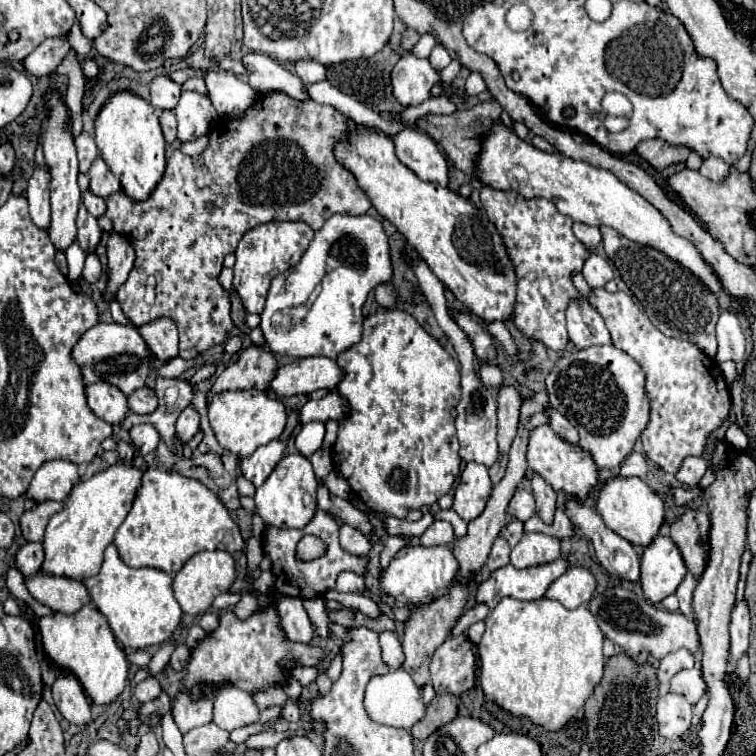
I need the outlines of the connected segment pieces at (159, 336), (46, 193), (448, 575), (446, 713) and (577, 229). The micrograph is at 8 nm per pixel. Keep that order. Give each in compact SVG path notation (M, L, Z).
M158 318L138 330L158 362L164 364L178 356L178 330L170 318Z
M36 168L28 180L26 198L30 204L30 218L42 230L48 230L50 222L50 190L48 190L50 174L44 168Z
M406 546L402 548L386 572L380 576L380 586L386 594L394 596L402 604L428 604L444 594L448 594L448 586L454 582L460 564L452 554L450 546Z
M436 694L432 704L426 708L426 716L410 730L416 740L426 740L428 734L436 732L440 726L452 722L458 716L460 698L452 694Z
M574 224L574 234L590 250L594 250L602 242L602 234L600 234L598 228L588 228L584 224Z

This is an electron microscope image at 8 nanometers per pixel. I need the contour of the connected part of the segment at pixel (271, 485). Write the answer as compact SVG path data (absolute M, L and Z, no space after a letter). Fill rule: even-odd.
M288 454L278 462L266 482L256 488L256 510L266 524L276 528L304 528L316 510L316 486L318 480L310 460L302 454Z

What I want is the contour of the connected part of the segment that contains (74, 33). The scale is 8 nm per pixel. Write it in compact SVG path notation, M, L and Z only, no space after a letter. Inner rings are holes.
M78 22L72 26L72 30L70 30L70 34L68 34L68 40L70 40L70 46L78 52L78 60L84 60L84 58L90 54L92 42L90 42L88 38L84 38L84 34L82 34L82 30L80 30L80 26L78 26Z

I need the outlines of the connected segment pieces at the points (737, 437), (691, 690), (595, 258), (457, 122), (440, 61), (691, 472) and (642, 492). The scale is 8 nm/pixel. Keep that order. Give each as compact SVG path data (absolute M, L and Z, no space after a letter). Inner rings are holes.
M730 422L728 424L728 430L726 430L726 442L736 448L736 450L746 450L748 446L748 438L746 434L740 430L740 426L736 422Z
M692 668L692 670L682 670L678 672L672 680L670 680L670 692L672 694L682 694L684 698L688 698L688 702L696 704L704 692L706 692L706 684L702 680L702 672L700 668Z
M590 254L588 260L584 262L584 270L582 270L586 282L592 286L592 288L598 288L598 286L606 286L606 282L612 280L614 272L612 272L612 266L608 264L606 258L598 256L598 254Z
M490 100L490 102L482 102L474 108L468 108L468 110L456 110L454 114L450 116L436 116L436 114L426 114L422 118L418 118L418 128L424 130L428 136L432 136L434 142L438 142L442 148L444 148L444 154L446 158L462 172L466 174L472 174L472 166L474 166L474 158L478 156L480 152L480 138L490 132L490 126L492 126L492 120L498 120L500 118L500 104L496 100Z
M436 44L436 48L432 50L432 54L430 54L428 60L430 60L430 64L432 64L436 70L444 70L444 68L452 62L448 50L444 50L444 46L440 46L440 44Z
M688 456L688 458L684 458L680 470L676 472L676 480L682 486L696 486L706 470L708 470L708 462L704 458Z
M614 478L606 482L600 490L596 504L598 514L604 518L606 526L618 536L636 546L648 546L652 538L658 536L660 526L664 524L664 502L662 498L640 478Z

